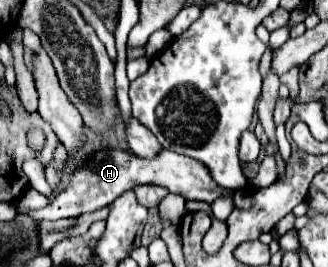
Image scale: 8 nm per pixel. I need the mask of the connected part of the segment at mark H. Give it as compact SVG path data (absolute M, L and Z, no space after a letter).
M112 150L112 152L96 152L90 160L86 168L80 168L76 174L72 174L70 184L54 198L50 200L50 204L38 212L32 212L30 216L36 220L60 220L60 218L76 218L84 212L94 212L98 208L110 206L112 200L116 200L122 192L136 188L138 184L156 184L156 186L164 186L174 194L180 194L184 200L200 200L200 202L208 202L212 204L218 198L228 198L234 192L230 192L228 188L218 188L218 184L214 184L214 180L210 180L210 170L194 158L170 152L170 150L162 150L158 154L158 158L154 160L144 160L138 158L132 152L124 152L124 150Z

